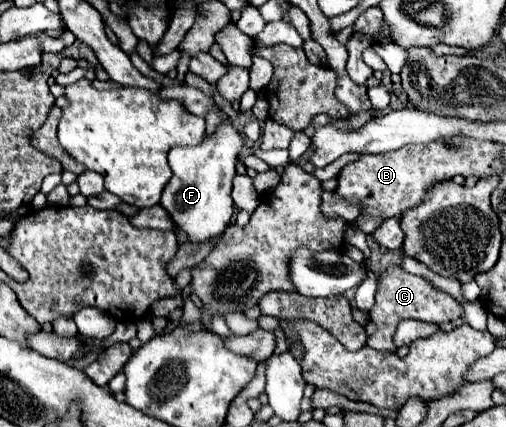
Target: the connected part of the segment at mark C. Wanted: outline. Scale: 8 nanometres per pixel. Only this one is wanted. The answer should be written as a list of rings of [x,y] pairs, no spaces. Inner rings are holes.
[[[390,266],[390,268],[382,270],[380,278],[378,278],[376,302],[370,310],[370,322],[376,324],[376,332],[372,336],[368,336],[366,346],[374,348],[374,350],[394,350],[392,336],[394,336],[394,330],[400,320],[413,318],[442,324],[442,322],[452,322],[452,320],[460,318],[462,312],[464,312],[464,308],[450,294],[434,288],[426,278],[408,274],[400,266]]]

